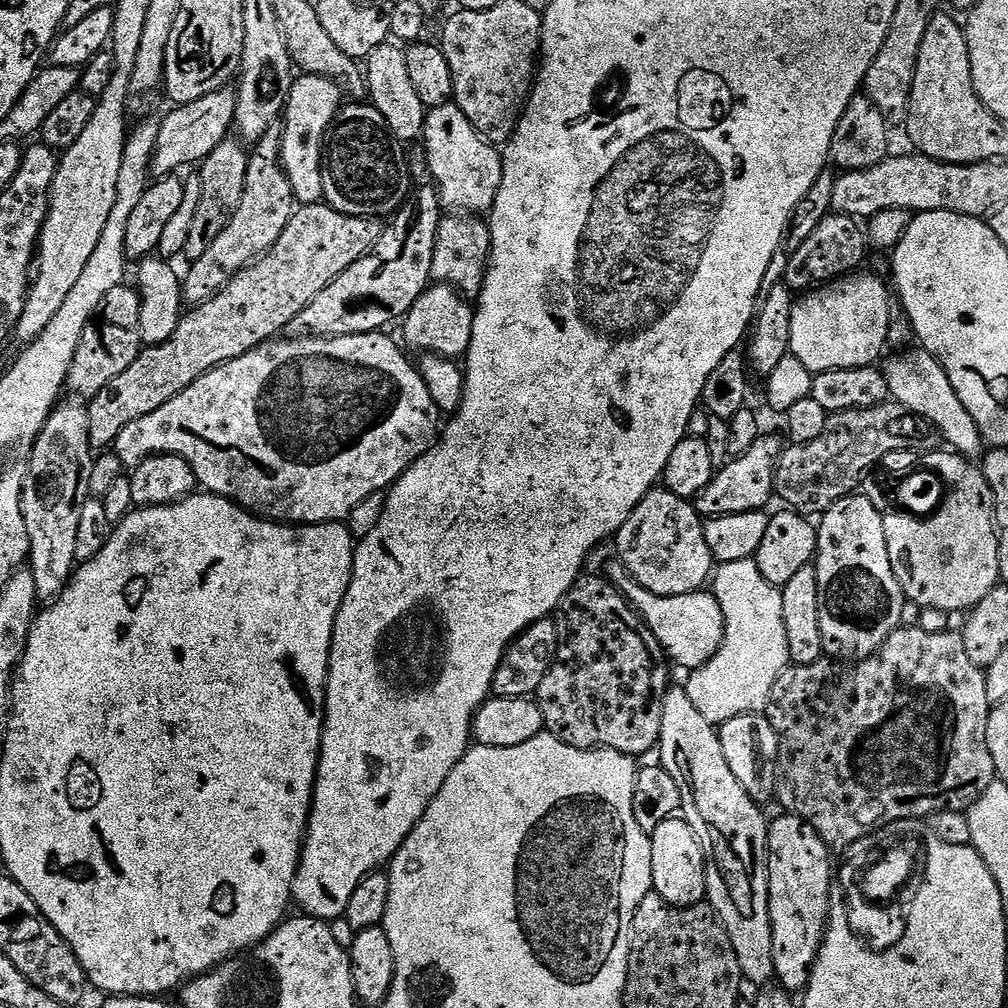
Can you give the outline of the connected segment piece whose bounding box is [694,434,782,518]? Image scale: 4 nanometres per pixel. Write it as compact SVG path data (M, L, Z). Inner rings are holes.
M761 435L746 454L729 459L723 468L712 477L710 486L695 497L694 507L701 517L746 514L767 509L768 499L773 499L776 486L776 463L780 461L782 443L776 436Z

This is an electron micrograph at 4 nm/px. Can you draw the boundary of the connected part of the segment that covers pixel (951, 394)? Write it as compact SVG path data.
M910 348L890 357L892 358L886 358L882 364L889 397L905 408L907 413L921 421L930 422L946 440L945 445L957 455L965 456L973 462L979 461L985 453L986 445L980 431L974 426L973 419L966 414L966 408L959 401L941 364L921 348Z

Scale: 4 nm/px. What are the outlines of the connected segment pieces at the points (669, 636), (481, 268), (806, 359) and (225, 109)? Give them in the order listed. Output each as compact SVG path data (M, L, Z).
M616 566L610 576L620 595L627 598L636 615L654 634L663 655L669 661L672 659L680 668L695 670L706 662L710 662L714 654L718 654L718 650L724 644L724 619L722 608L718 606L715 595L711 591L701 590L677 596L656 596L627 575L623 567Z
M448 214L438 226L438 238L434 242L432 280L437 284L449 284L465 298L479 297L484 289L484 274L492 254L492 229L476 214Z
M860 270L855 274L842 276L839 280L833 280L817 287L815 290L805 291L792 305L791 355L796 356L798 362L802 362L802 366L809 368L813 374L875 365L881 359L880 351L885 351L887 330L890 326L890 288L885 281L884 284L878 277L867 276L864 270Z
M225 86L193 104L181 104L171 109L168 117L160 120L158 142L152 151L153 177L179 173L187 164L199 165L222 141L229 139L236 123L236 88Z

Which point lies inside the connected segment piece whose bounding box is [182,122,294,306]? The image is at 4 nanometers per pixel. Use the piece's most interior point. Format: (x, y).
(267, 205)

